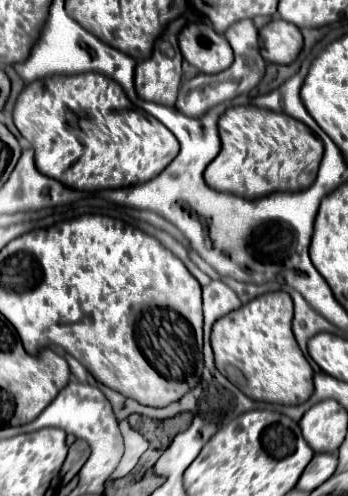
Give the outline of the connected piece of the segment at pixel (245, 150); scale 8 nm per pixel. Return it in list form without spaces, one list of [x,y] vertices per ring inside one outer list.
[[[255,106],[229,108],[219,118],[219,136],[221,136],[221,152],[205,168],[205,182],[213,190],[237,194],[237,196],[249,198],[249,200],[263,198],[273,192],[297,192],[297,190],[309,188],[317,176],[317,168],[319,168],[319,162],[323,156],[323,142],[319,138],[315,138],[303,122],[289,118],[287,114],[259,110]]]

